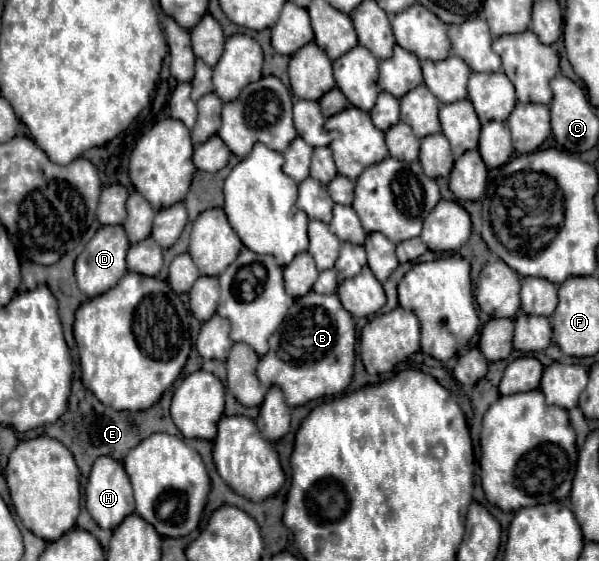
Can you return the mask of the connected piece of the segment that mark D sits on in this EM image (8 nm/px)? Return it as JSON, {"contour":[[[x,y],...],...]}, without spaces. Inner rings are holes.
{"contour":[[[101,226],[75,260],[75,278],[79,290],[85,292],[89,298],[93,298],[113,288],[113,284],[117,284],[117,280],[121,280],[121,276],[127,272],[127,264],[125,264],[127,248],[129,248],[129,240],[121,226]]]}

